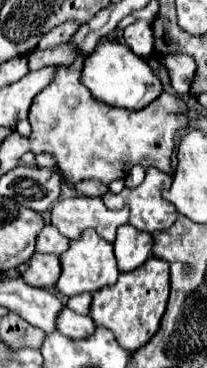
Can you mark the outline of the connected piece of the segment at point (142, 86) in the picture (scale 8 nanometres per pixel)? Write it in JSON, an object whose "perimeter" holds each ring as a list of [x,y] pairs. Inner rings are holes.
{"perimeter":[[[111,40],[99,42],[97,48],[87,56],[81,82],[91,90],[97,100],[127,110],[143,110],[163,92],[161,80],[155,76],[147,60],[135,56],[125,44]]]}

